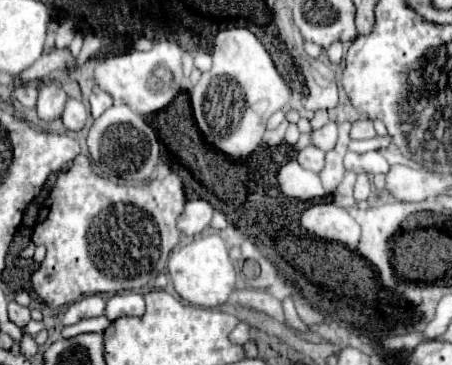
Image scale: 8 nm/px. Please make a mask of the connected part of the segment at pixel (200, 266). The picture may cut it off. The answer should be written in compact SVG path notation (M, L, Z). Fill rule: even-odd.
M207 235L175 249L169 257L169 275L175 291L191 305L219 307L223 305L235 287L235 267L229 257L229 249L219 235Z

